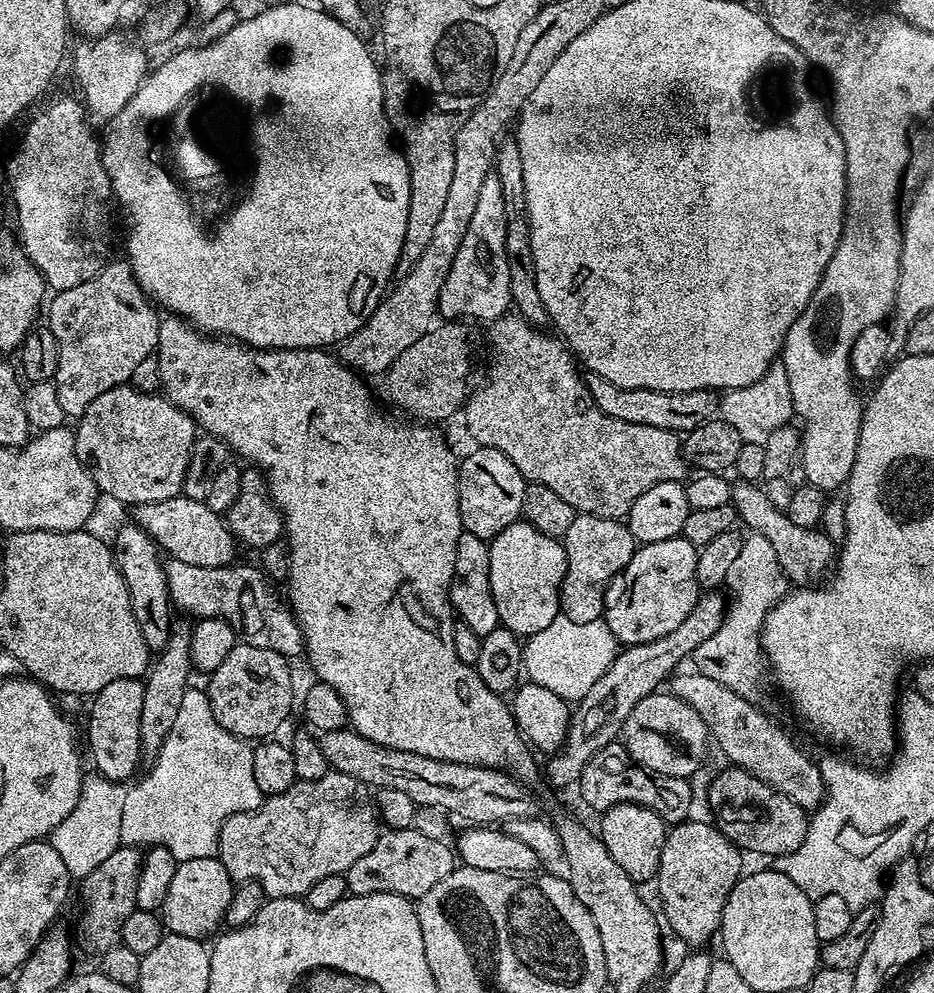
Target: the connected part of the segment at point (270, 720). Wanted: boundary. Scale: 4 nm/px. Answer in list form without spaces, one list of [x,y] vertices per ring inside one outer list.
[[[236,643],[234,650],[230,650],[230,655],[222,661],[222,666],[209,675],[207,694],[216,724],[231,736],[248,742],[276,734],[292,712],[292,672],[288,664],[289,657],[274,650]]]

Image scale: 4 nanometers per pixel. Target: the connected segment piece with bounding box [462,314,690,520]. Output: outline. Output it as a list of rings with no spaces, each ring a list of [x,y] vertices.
[[[505,314],[499,320],[491,321],[489,328],[492,328],[488,332],[488,344],[492,347],[492,369],[488,372],[488,381],[485,382],[484,388],[473,387],[471,389],[462,408],[464,424],[468,427],[469,434],[476,439],[475,443],[479,447],[502,450],[502,454],[506,454],[510,458],[510,462],[514,462],[514,466],[518,466],[525,481],[550,486],[550,490],[554,490],[554,494],[558,494],[561,498],[566,498],[566,502],[570,502],[570,506],[576,509],[577,513],[598,518],[610,518],[611,520],[624,520],[630,506],[634,506],[634,502],[638,502],[638,497],[641,494],[646,494],[646,490],[650,490],[650,486],[658,486],[658,482],[666,482],[667,480],[683,481],[689,475],[690,468],[684,459],[682,440],[677,433],[670,430],[658,430],[658,426],[622,422],[618,418],[604,414],[598,408],[598,402],[594,400],[587,388],[587,382],[578,367],[578,361],[572,349],[564,343],[563,339],[557,338],[555,335],[552,335],[553,337],[547,336],[547,331],[541,330],[535,324],[528,323],[519,314]]]

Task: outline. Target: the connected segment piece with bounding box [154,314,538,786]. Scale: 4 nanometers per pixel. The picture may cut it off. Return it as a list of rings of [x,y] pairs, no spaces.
[[[168,314],[161,319],[160,329],[158,330],[158,342],[156,343],[156,351],[154,353],[158,362],[158,370],[160,371],[160,388],[163,395],[168,397],[175,408],[181,408],[185,414],[191,418],[196,424],[197,429],[203,430],[209,436],[216,436],[219,440],[225,440],[229,449],[233,453],[236,452],[241,456],[241,461],[247,462],[249,465],[260,469],[264,474],[264,482],[266,491],[279,510],[280,515],[284,518],[284,536],[288,545],[288,575],[286,583],[288,583],[288,592],[292,595],[290,599],[290,607],[292,614],[295,616],[300,633],[304,636],[304,652],[308,656],[308,664],[316,671],[315,679],[321,684],[330,686],[338,694],[338,698],[342,698],[342,702],[348,711],[348,724],[357,732],[359,736],[365,736],[370,742],[381,744],[387,748],[394,750],[402,750],[410,754],[422,754],[429,756],[435,760],[445,760],[446,762],[454,762],[455,764],[473,764],[479,768],[497,768],[500,772],[506,772],[509,776],[514,777],[525,786],[532,786],[536,780],[536,772],[538,776],[538,764],[536,768],[537,757],[534,755],[533,749],[529,747],[523,736],[520,734],[519,728],[516,726],[516,719],[512,716],[512,709],[506,703],[505,697],[501,693],[490,690],[490,686],[486,686],[486,682],[482,682],[482,678],[476,673],[473,665],[462,662],[462,658],[458,658],[458,650],[454,650],[454,638],[452,630],[454,627],[454,613],[452,604],[448,601],[448,591],[452,585],[454,578],[454,553],[458,550],[458,538],[460,533],[464,531],[462,526],[462,518],[458,510],[458,482],[460,474],[458,471],[458,456],[448,449],[448,444],[444,441],[444,436],[439,432],[439,427],[433,426],[428,422],[408,422],[403,424],[400,420],[391,420],[388,416],[383,416],[378,409],[372,405],[372,396],[368,393],[368,388],[363,384],[365,381],[353,369],[346,364],[341,364],[335,355],[331,356],[331,351],[321,350],[318,348],[277,348],[275,350],[265,350],[263,348],[249,348],[248,345],[239,342],[233,342],[228,338],[209,338],[207,335],[201,334],[197,329],[189,326],[181,317],[175,314]]]

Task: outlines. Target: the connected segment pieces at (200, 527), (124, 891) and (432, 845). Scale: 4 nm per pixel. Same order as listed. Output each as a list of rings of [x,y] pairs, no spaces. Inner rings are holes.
[[[183,494],[174,498],[166,498],[166,502],[150,502],[138,504],[131,509],[131,523],[142,529],[153,540],[161,553],[167,554],[178,562],[190,562],[190,566],[226,566],[237,559],[238,541],[229,530],[225,517],[219,512],[210,510],[203,500],[195,500]]]
[[[121,846],[114,850],[114,854],[110,854],[110,858],[106,858],[106,862],[102,862],[95,870],[90,870],[88,876],[83,877],[81,884],[84,885],[80,888],[80,921],[76,924],[76,936],[74,932],[74,940],[77,945],[80,943],[86,951],[99,954],[110,950],[110,946],[120,943],[122,922],[126,922],[126,918],[130,918],[130,914],[137,911],[138,874],[143,861],[144,858],[139,847]]]
[[[419,827],[388,828],[381,831],[380,836],[370,846],[370,851],[362,854],[354,866],[347,870],[348,890],[353,896],[365,896],[366,894],[398,894],[407,896],[409,900],[416,902],[425,896],[446,874],[457,867],[458,856],[452,852],[440,840],[419,832]]]

